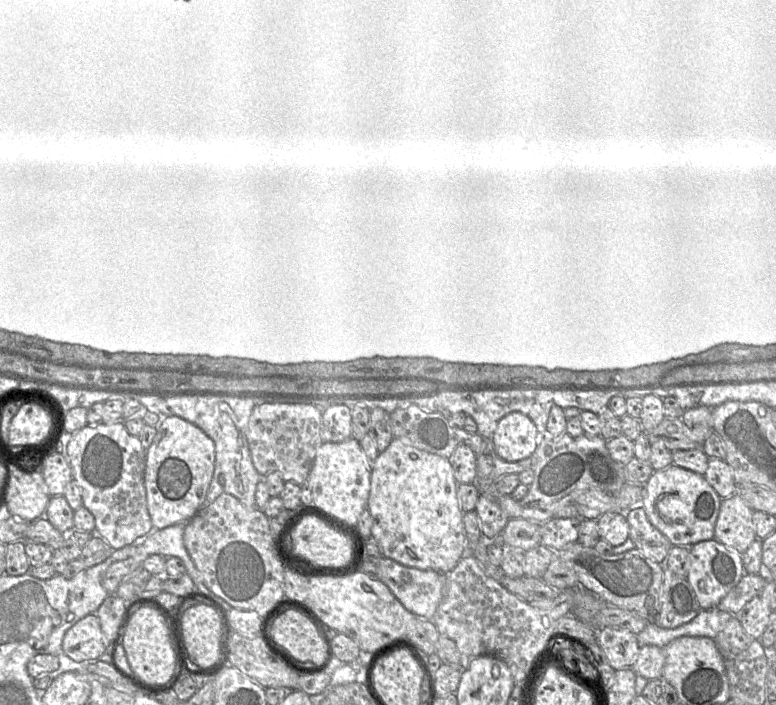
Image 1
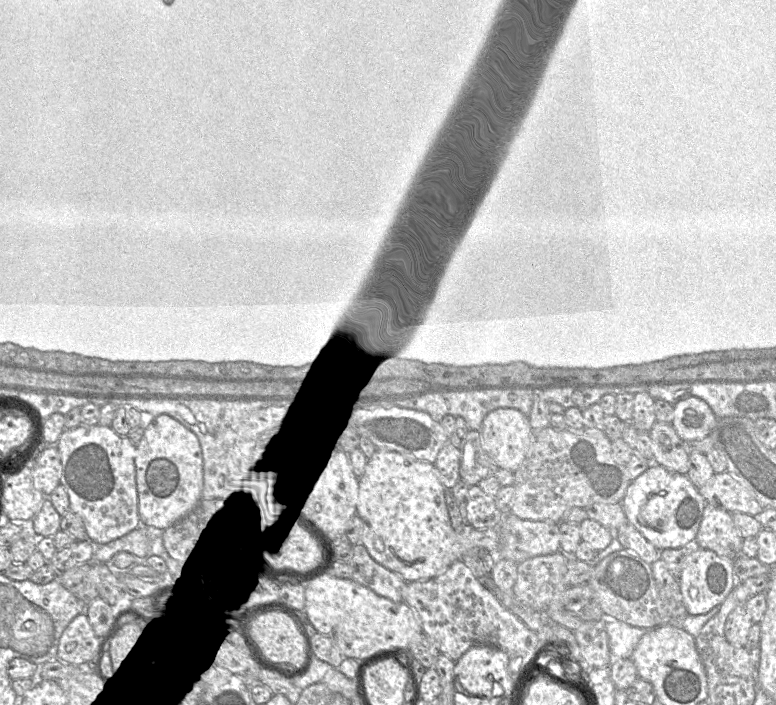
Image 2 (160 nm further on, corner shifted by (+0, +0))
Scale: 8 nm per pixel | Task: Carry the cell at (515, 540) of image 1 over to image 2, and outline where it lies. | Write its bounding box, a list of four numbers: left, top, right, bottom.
[357,450,500,582]

